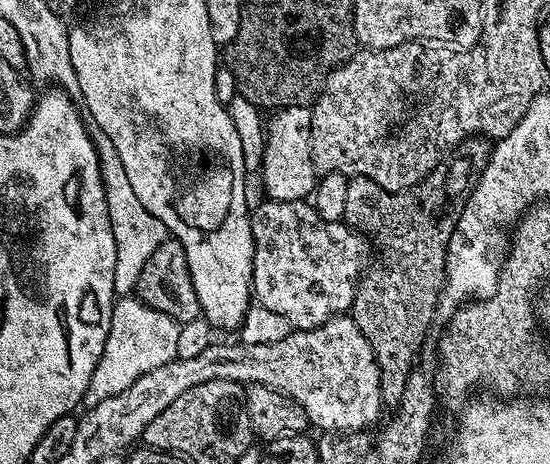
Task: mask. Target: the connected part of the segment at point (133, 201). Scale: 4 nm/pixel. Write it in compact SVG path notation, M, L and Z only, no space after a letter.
M100 130L92 135L94 147L98 150L98 164L104 181L104 197L108 201L108 217L112 221L112 237L116 237L116 269L114 270L114 293L118 297L126 297L137 288L140 269L148 265L148 257L160 249L160 245L168 238L165 225L152 213L140 205L140 197L132 190L128 182L128 173L124 173L124 165L120 161L120 153L112 141Z

